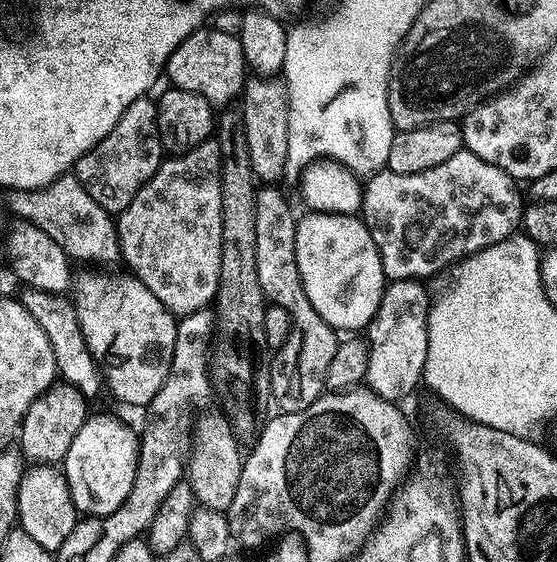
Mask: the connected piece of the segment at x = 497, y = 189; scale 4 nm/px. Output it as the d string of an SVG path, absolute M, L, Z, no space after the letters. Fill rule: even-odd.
M468 151L415 175L399 175L388 167L373 173L364 182L359 213L375 239L386 280L414 280L426 272L425 257L441 235L439 229L447 227L443 213L457 213L455 207L475 211L475 223L469 231L465 227L465 235L475 235L475 245L481 249L514 236L513 228L523 221L523 200L517 188L518 182L507 171Z

